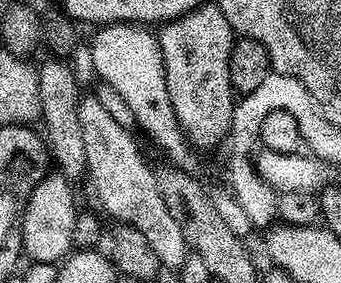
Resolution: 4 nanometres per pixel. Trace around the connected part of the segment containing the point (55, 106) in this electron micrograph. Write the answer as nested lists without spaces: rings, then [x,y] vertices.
[[[47,57],[43,64],[38,64],[39,73],[39,109],[41,123],[47,126],[45,141],[49,146],[50,156],[59,162],[58,170],[66,179],[78,181],[88,174],[85,141],[81,138],[81,117],[79,101],[81,84],[70,62],[62,58]]]

